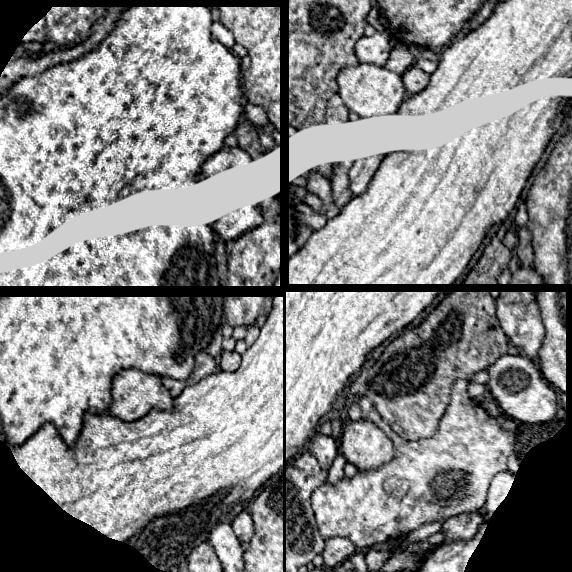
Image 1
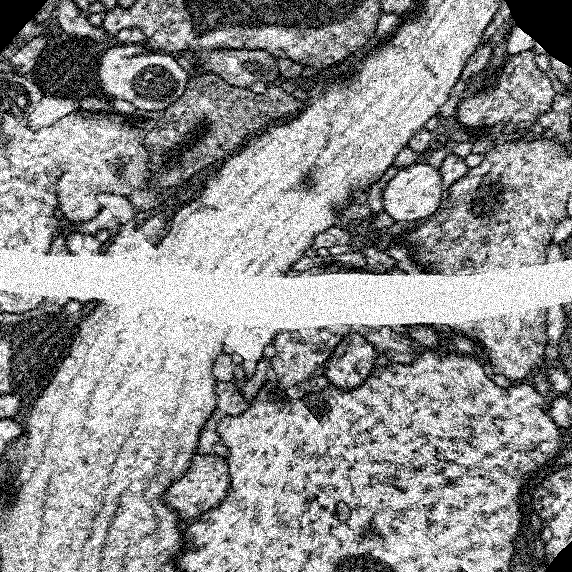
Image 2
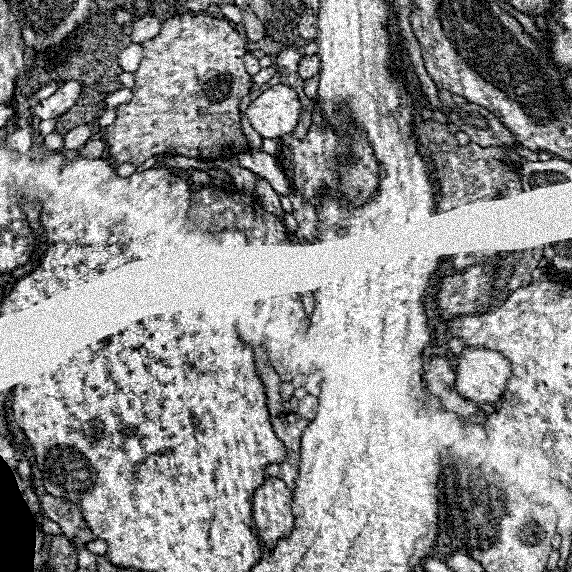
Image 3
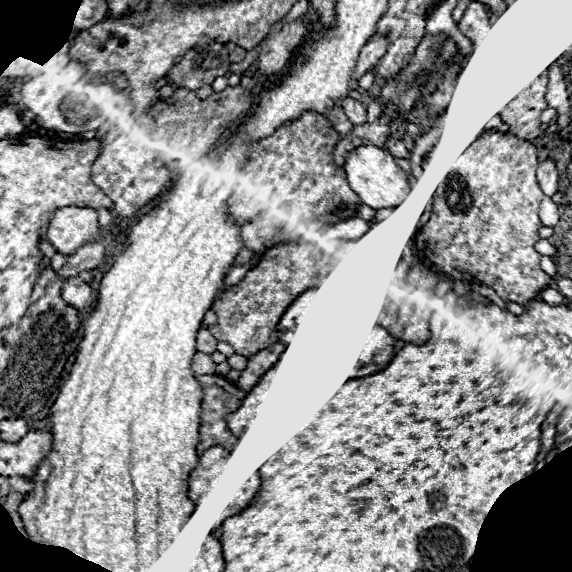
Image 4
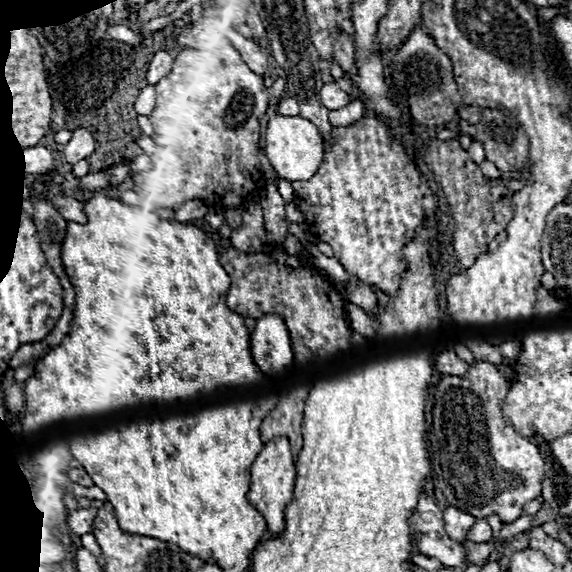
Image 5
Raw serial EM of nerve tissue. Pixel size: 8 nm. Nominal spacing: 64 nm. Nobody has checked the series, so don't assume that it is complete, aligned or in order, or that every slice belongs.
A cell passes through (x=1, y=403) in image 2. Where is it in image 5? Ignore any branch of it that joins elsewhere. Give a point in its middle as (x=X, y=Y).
(x=457, y=524)

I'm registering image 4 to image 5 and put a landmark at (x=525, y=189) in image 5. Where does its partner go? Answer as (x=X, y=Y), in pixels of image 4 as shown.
(x=163, y=94)

